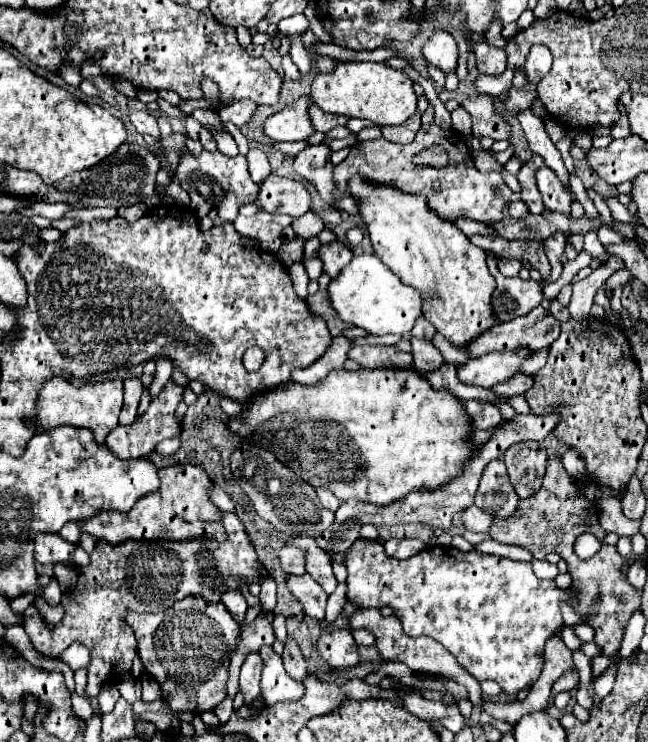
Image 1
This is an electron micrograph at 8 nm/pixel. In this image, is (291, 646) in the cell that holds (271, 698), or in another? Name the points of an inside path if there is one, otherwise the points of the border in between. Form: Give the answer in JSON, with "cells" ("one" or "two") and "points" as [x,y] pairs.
{"cells":"two","points":[[280,654],[282,664],[285,666],[285,671],[295,681],[302,681]]}

